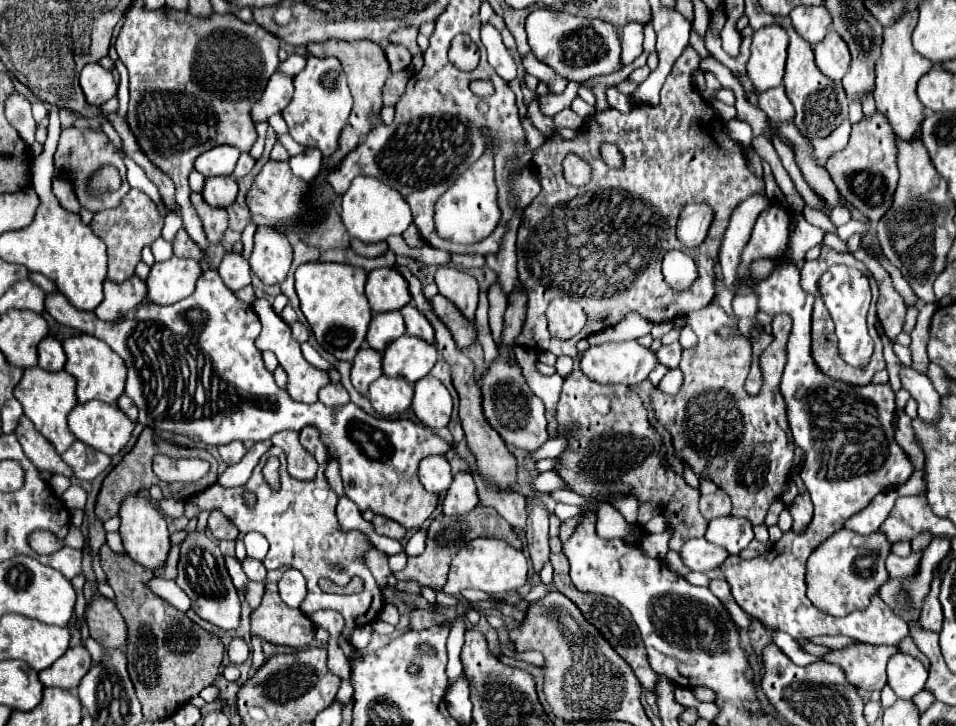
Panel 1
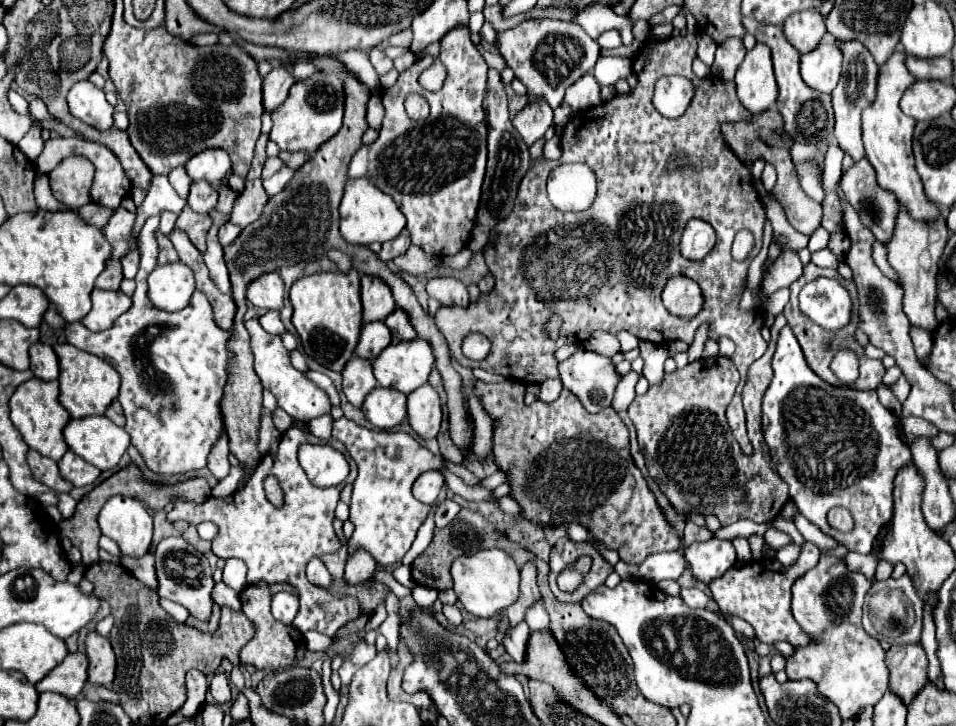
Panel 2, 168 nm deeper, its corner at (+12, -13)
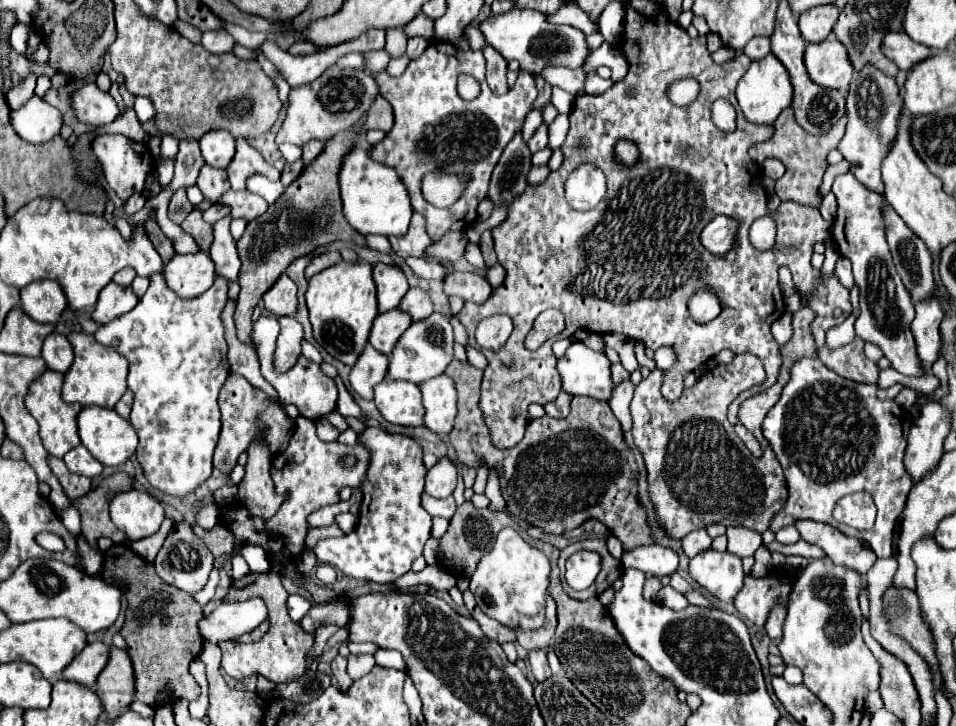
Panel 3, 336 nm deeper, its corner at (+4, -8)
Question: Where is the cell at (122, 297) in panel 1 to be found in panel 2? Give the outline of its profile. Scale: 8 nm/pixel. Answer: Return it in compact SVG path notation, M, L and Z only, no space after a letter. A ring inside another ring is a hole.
M95 288L91 292L91 300L93 300L93 308L83 318L83 324L89 330L93 330L93 332L111 328L113 322L127 308L131 308L131 298L127 294L123 294L121 290L101 290L101 288Z

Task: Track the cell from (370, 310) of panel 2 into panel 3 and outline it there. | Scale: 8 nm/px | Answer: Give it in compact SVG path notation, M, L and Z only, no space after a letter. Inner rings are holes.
M377 263L373 267L373 281L377 285L377 303L381 313L395 309L409 289L407 279L397 265Z

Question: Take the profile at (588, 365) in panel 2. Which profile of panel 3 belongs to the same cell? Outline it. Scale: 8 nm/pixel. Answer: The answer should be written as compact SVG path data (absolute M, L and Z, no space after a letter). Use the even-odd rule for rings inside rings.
M581 341L569 345L557 363L557 371L569 395L587 395L601 401L613 395L615 383L611 379L611 361L605 353L593 351Z

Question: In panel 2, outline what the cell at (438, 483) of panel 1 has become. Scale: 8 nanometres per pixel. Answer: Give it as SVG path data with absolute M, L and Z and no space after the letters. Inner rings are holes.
M427 470L423 472L415 484L413 484L413 496L419 500L419 502L425 502L425 504L433 504L441 492L445 484L445 478L441 472L437 470Z

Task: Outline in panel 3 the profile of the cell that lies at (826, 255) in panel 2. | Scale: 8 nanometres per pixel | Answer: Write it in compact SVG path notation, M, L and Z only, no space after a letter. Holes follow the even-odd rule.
M839 257L837 265L835 265L835 273L839 277L841 283L845 283L847 289L853 287L853 273L851 273L851 263L845 257Z

